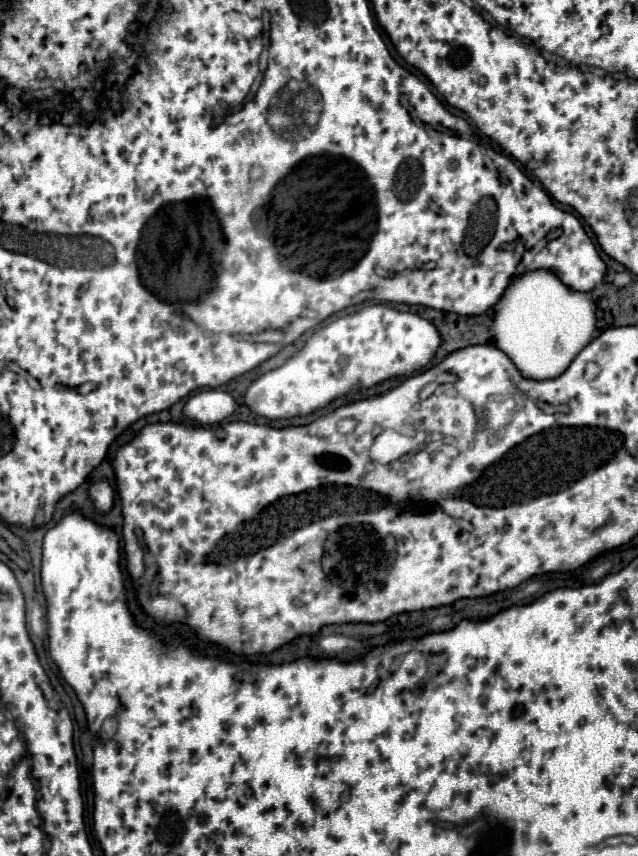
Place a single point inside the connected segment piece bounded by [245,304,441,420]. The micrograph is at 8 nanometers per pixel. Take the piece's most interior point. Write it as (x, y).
(360, 350)

